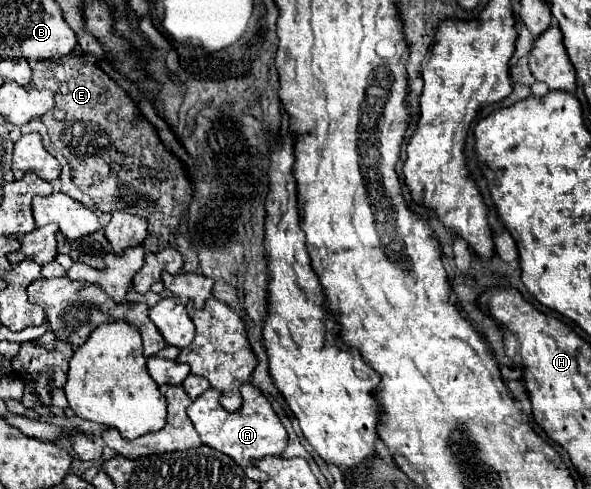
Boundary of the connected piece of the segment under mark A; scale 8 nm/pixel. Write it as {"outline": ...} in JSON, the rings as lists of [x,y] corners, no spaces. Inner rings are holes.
{"outline":[[[245,382],[241,388],[241,398],[241,408],[237,412],[227,412],[219,406],[219,392],[209,388],[187,408],[187,416],[191,418],[203,444],[231,456],[245,470],[251,466],[253,460],[265,456],[281,456],[287,446],[287,432],[275,410],[271,408],[269,400],[255,386]]]}

